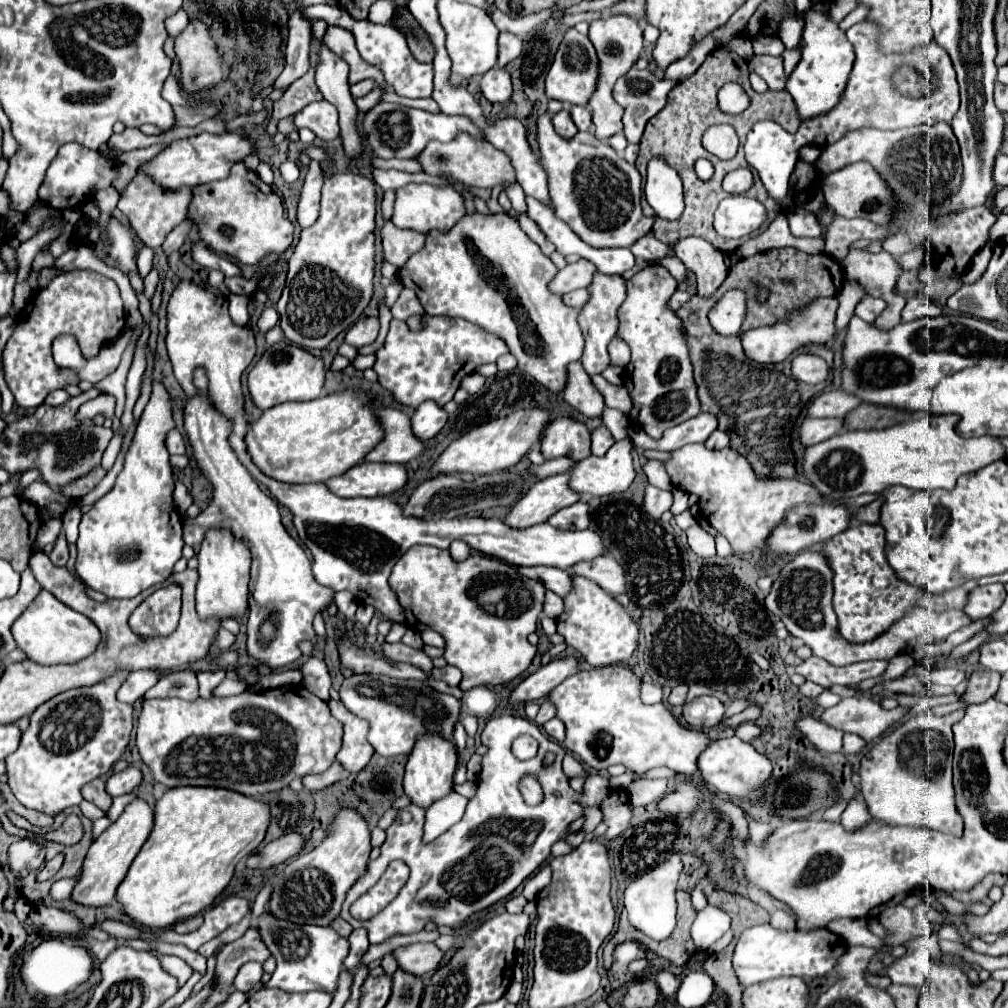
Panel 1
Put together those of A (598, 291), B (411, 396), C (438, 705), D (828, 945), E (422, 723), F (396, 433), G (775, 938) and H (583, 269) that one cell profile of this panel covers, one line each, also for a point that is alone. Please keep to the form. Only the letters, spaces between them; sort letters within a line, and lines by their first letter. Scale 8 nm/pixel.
A
B
C E
D G
F
H

